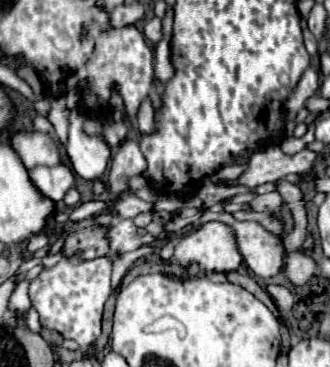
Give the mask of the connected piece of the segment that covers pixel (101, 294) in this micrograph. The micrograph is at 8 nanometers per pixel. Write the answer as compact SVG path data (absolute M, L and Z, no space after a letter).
M81 252L63 256L53 268L41 270L41 274L29 284L31 304L39 314L41 326L59 332L67 340L75 340L81 348L95 344L101 336L103 306L111 296L111 270L111 256L85 260L81 258Z

